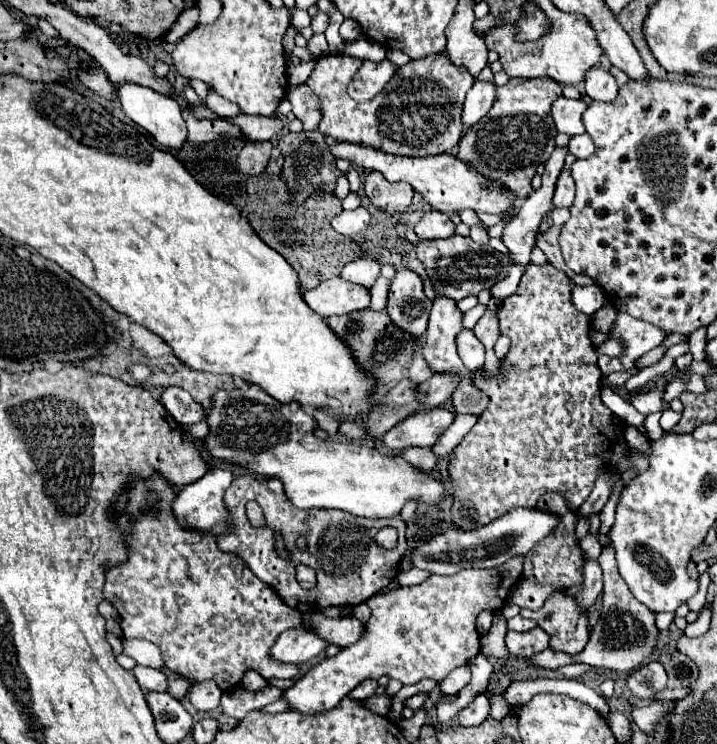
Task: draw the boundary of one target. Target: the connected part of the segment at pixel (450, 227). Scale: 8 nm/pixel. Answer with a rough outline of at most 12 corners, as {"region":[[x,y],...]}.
{"region":[[427,211],[415,225],[419,239],[445,239],[455,233],[449,215]]}

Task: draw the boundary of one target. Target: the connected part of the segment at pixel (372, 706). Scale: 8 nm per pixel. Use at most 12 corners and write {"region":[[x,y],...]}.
{"region":[[386,694],[373,695],[362,701],[373,713],[386,716],[392,698]]}

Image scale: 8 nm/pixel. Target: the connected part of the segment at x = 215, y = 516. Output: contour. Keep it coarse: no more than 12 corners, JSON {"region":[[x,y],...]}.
{"region":[[229,471],[181,487],[173,513],[183,529],[231,533],[223,493]]}

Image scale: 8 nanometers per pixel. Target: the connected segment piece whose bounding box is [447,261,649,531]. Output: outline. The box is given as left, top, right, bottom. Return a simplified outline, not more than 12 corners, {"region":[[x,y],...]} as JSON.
{"region":[[553,265],[503,299],[489,405],[451,451],[463,531],[643,473]]}

